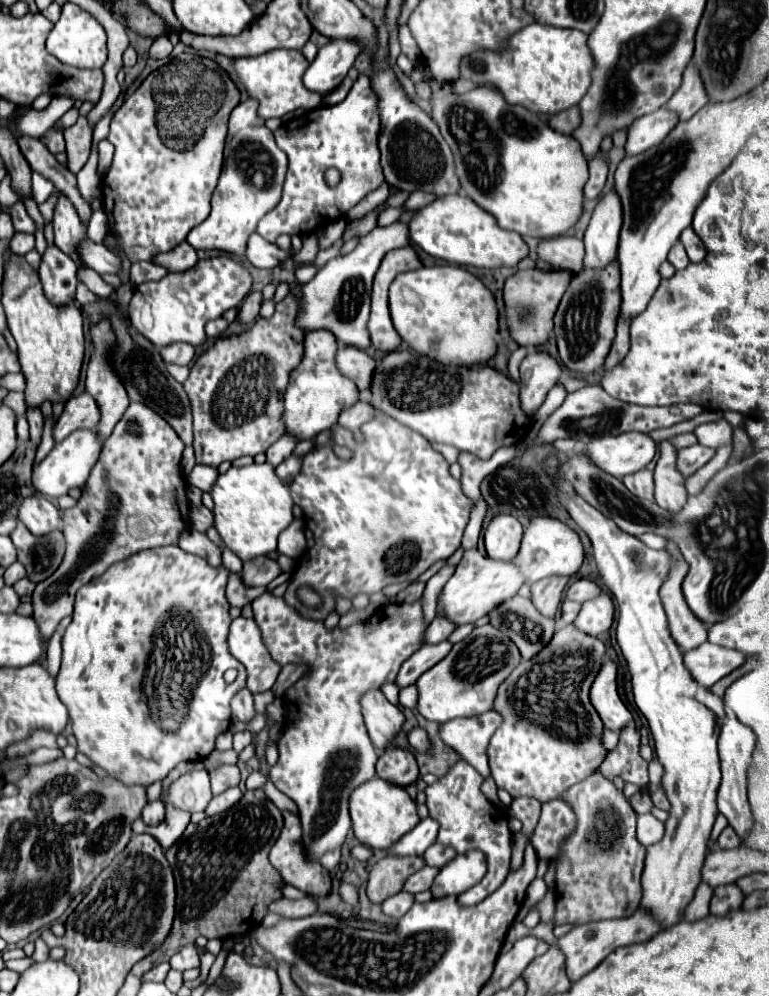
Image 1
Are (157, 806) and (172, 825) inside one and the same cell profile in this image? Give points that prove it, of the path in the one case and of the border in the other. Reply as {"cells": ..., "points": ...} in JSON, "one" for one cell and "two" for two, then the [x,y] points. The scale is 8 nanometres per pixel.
{"cells":"two","points":[[140,818],[141,820],[143,820],[145,824],[147,824],[147,826],[156,826],[158,823],[161,823],[165,819],[164,803]]}

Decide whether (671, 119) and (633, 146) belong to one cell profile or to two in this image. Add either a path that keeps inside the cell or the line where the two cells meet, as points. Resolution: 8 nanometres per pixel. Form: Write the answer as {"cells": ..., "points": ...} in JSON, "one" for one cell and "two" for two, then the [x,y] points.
{"cells":"one","points":[[642,145]]}

